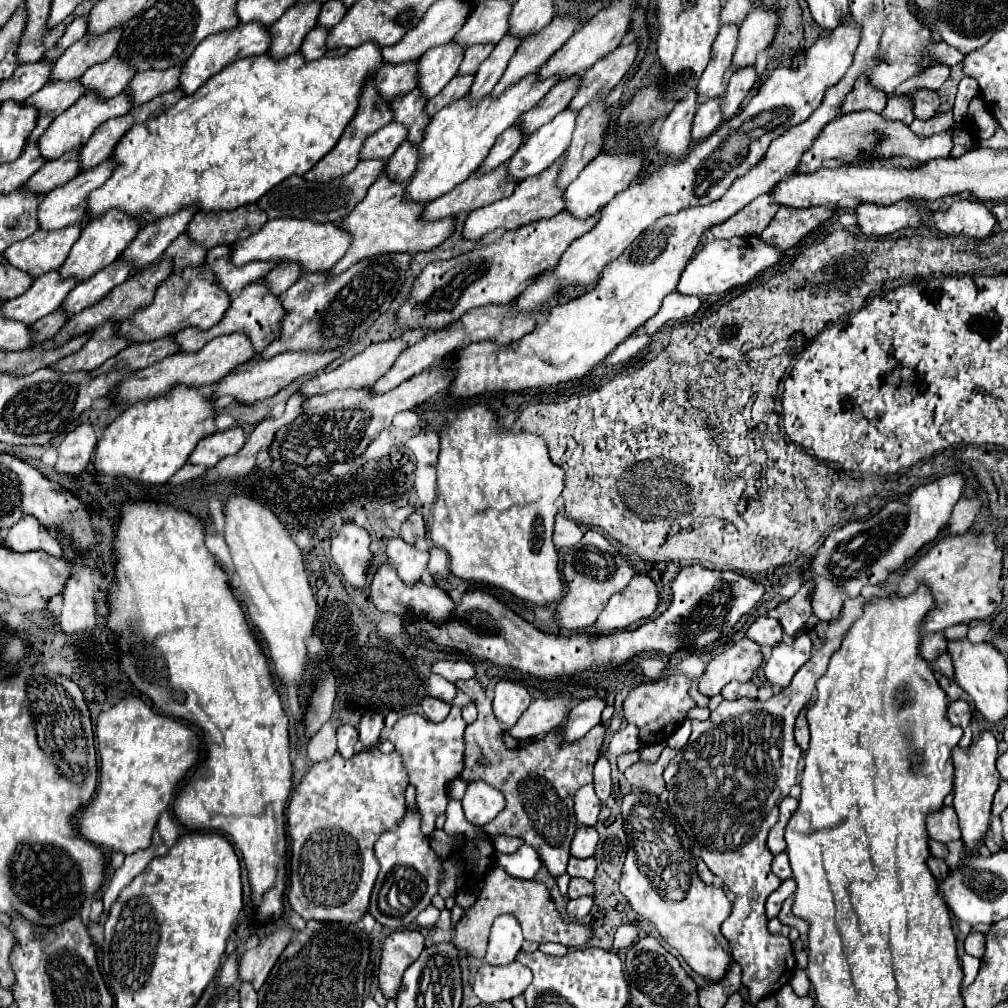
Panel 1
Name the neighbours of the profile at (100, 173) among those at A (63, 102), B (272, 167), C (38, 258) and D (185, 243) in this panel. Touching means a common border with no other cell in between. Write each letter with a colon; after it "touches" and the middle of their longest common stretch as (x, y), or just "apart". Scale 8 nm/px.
A: apart
B: touches (97, 188)
C: touches (58, 228)
D: apart

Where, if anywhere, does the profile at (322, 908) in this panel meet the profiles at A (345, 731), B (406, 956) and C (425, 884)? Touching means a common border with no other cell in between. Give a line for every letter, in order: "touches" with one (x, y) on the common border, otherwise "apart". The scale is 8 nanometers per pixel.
A: touches (343, 756)
B: apart
C: touches (377, 858)

